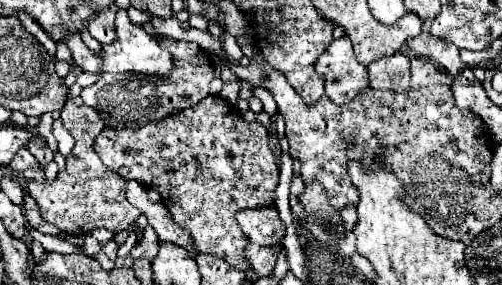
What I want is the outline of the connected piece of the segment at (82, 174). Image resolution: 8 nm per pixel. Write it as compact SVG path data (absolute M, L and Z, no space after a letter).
M69 98L65 108L61 110L61 120L63 126L77 140L73 154L67 158L67 168L59 172L53 184L27 182L27 190L39 204L43 220L55 224L65 234L91 234L97 228L109 228L115 232L127 230L129 224L135 222L141 212L127 202L125 180L113 170L109 170L93 150L93 140L105 126L103 118L95 108L75 106L73 98Z

